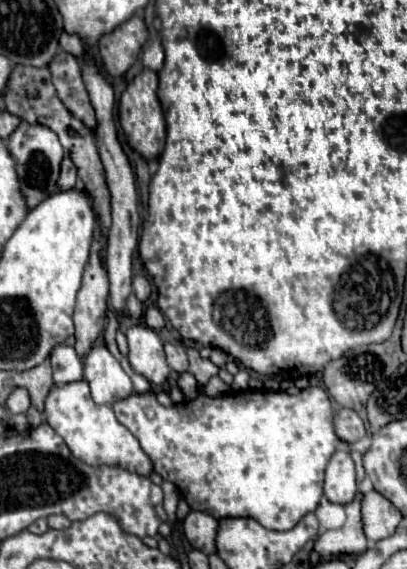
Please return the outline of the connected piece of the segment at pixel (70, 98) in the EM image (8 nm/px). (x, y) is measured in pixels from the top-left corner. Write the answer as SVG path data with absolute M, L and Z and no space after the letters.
M57 53L49 63L49 71L61 103L65 103L65 107L75 119L81 119L81 123L85 123L85 127L89 127L89 131L95 133L97 117L93 105L89 103L89 93L85 91L77 59L69 53Z

